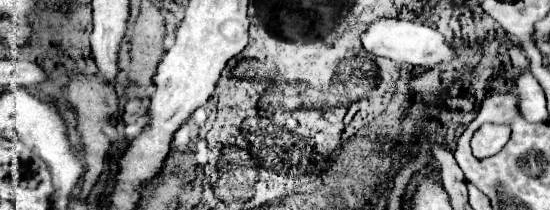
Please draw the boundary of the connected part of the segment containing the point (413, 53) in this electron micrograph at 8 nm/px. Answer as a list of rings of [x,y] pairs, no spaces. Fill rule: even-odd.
[[[380,17],[362,29],[360,41],[364,51],[376,57],[386,57],[396,63],[406,63],[414,67],[432,67],[434,63],[446,63],[454,57],[454,51],[446,45],[446,39],[436,29],[422,25],[418,21]]]

